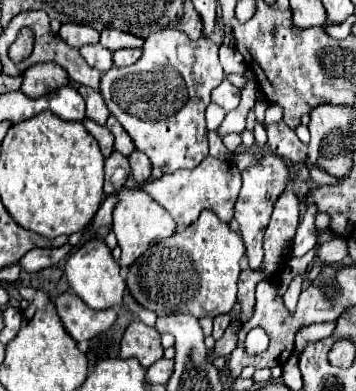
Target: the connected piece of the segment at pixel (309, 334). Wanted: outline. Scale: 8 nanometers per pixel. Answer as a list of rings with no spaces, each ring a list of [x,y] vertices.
[[[328,321],[328,323],[316,323],[316,325],[308,325],[308,327],[300,329],[298,335],[296,335],[296,349],[302,351],[308,343],[320,341],[324,337],[330,337],[332,331],[334,331],[334,327],[336,327],[336,323]]]

